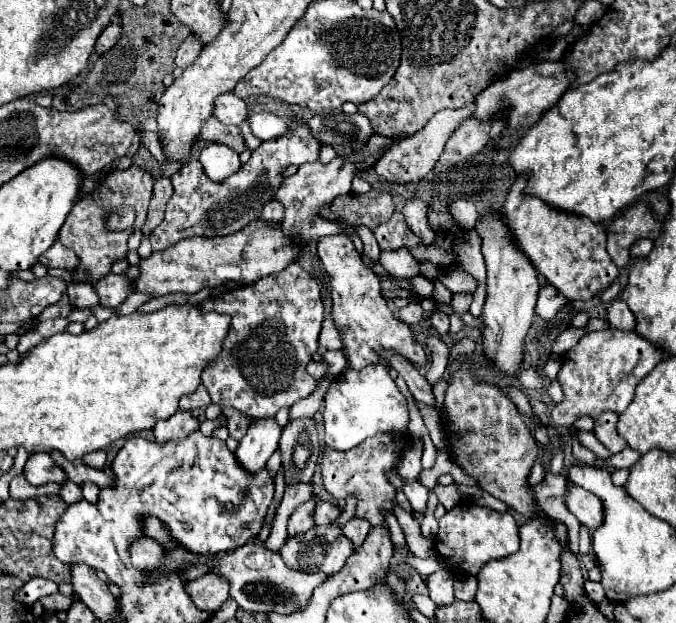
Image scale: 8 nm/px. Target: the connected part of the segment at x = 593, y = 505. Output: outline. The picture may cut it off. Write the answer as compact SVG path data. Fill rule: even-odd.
M568 485L568 493L566 493L566 505L570 509L570 513L576 515L576 519L586 525L588 529L598 529L604 523L604 511L602 511L602 501L576 485Z

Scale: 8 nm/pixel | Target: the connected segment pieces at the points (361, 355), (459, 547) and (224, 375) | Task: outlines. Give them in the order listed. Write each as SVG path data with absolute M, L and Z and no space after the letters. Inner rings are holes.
M328 235L318 239L318 257L324 263L324 269L332 277L332 321L342 337L344 353L350 369L360 371L366 365L380 363L380 351L390 349L402 355L414 367L428 363L424 347L414 339L412 329L400 321L392 309L388 309L386 299L382 297L380 279L376 273L366 269L360 253L354 243L344 235Z
M462 499L458 505L446 511L446 515L438 519L438 525L440 529L436 535L436 551L446 561L460 561L464 573L470 575L476 575L488 561L508 557L520 547L518 525L510 513L498 513L468 499Z
M296 261L276 275L206 299L202 311L220 311L232 317L222 353L202 373L212 403L222 409L234 407L254 419L266 419L274 417L280 407L292 407L304 393L314 391L316 379L306 373L306 365L318 349L324 305L320 285Z

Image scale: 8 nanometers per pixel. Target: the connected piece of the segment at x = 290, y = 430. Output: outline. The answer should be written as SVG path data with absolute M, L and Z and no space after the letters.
M312 417L290 421L280 437L280 453L286 485L310 483L318 461L318 433Z

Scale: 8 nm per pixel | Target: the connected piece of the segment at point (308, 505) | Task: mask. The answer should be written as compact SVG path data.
M312 497L310 501L302 503L292 515L290 515L290 521L288 521L288 535L298 535L298 533L304 533L308 529L314 527L314 519L312 519L312 509L314 509L314 503L318 499Z

